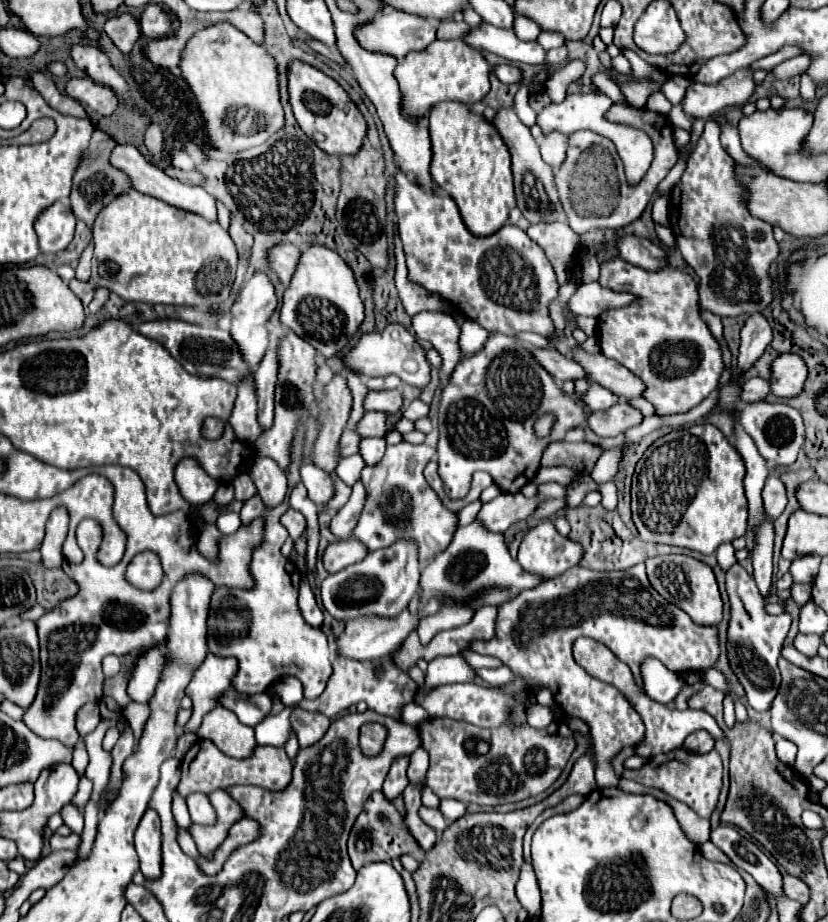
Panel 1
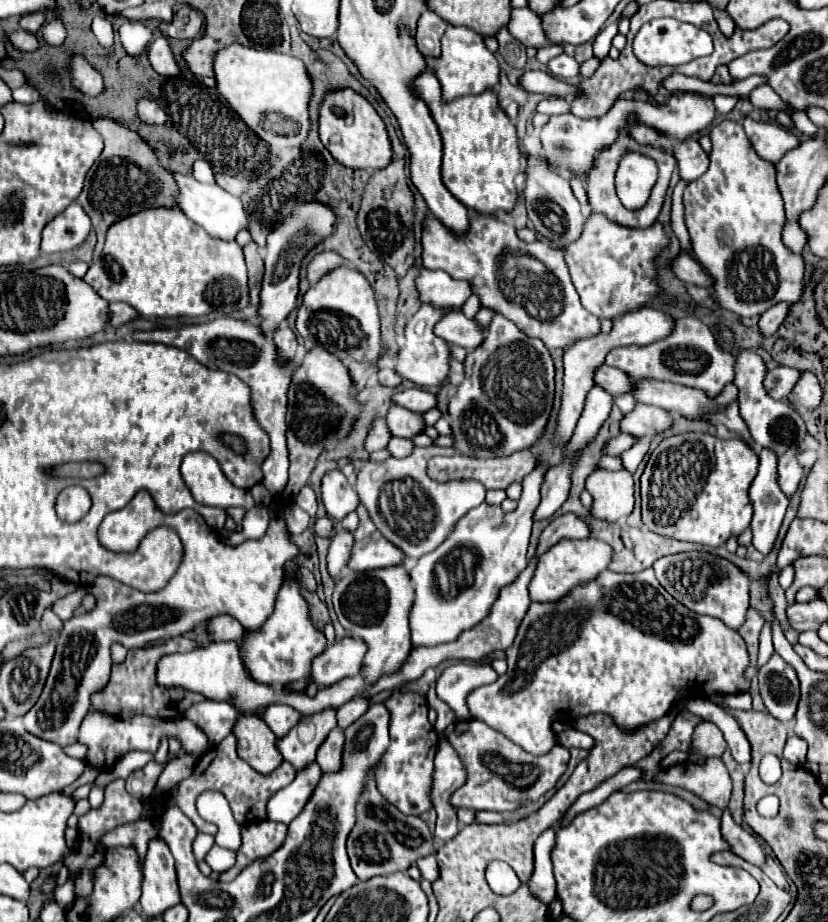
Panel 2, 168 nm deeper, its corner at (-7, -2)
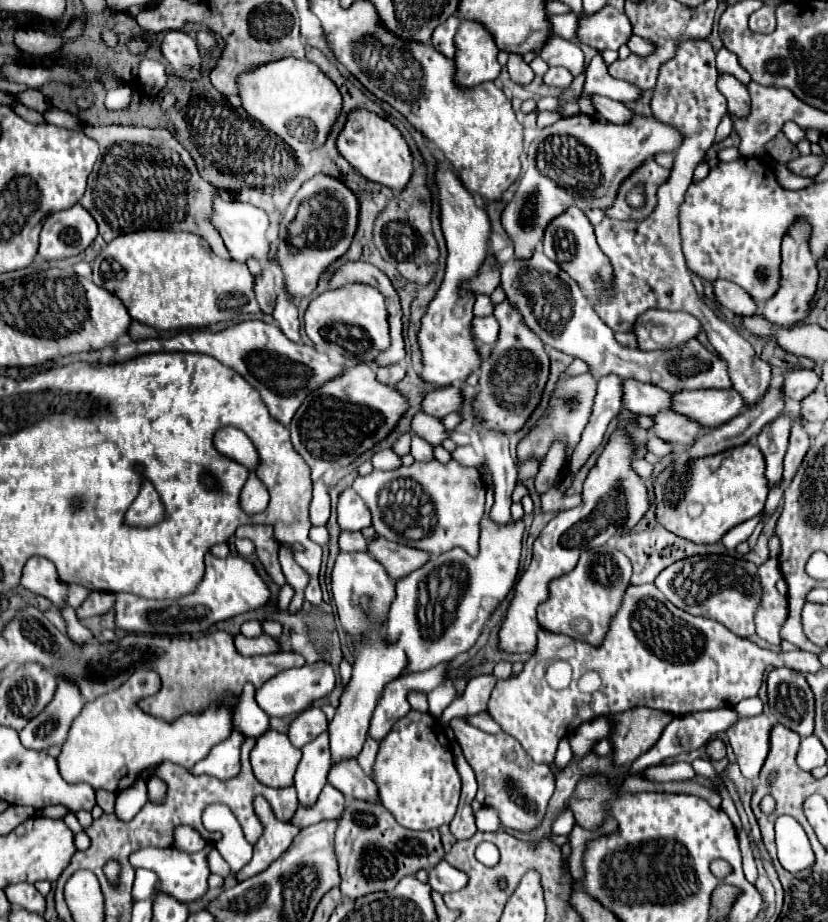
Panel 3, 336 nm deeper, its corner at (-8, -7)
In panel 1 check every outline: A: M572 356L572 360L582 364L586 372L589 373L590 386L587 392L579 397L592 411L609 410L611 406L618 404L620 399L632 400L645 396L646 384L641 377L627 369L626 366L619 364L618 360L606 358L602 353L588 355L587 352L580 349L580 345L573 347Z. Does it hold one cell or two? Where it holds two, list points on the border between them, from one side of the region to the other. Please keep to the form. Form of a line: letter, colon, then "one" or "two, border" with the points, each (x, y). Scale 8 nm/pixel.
A: two, border (590, 383), (598, 382), (620, 398)

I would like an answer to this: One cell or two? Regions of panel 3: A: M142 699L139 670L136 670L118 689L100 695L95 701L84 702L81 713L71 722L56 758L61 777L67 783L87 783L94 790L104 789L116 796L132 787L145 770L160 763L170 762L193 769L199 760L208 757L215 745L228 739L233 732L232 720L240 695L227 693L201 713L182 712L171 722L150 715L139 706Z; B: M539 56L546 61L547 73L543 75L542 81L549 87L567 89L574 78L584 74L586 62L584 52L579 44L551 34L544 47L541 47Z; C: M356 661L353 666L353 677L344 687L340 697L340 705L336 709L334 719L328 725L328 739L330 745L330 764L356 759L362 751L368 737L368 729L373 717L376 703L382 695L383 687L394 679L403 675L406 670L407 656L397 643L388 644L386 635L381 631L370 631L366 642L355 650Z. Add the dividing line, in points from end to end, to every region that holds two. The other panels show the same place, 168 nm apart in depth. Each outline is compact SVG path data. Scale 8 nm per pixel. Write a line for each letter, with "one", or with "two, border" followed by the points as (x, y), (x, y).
A: one
B: two, border (550, 68), (552, 66), (562, 66), (574, 77)
C: one

